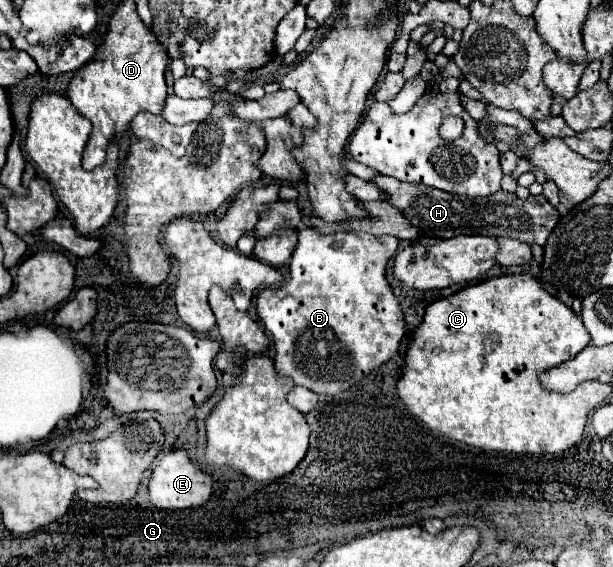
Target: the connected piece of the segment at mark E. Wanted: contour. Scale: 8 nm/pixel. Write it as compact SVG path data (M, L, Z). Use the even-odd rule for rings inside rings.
M171 450L165 456L161 456L151 472L149 478L149 502L155 508L161 510L181 510L181 508L193 508L193 506L201 506L209 500L211 496L211 478L207 474L203 474L189 458L189 454L185 450Z

